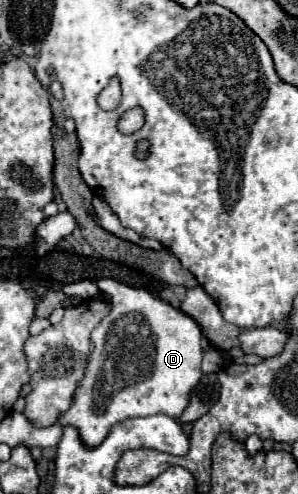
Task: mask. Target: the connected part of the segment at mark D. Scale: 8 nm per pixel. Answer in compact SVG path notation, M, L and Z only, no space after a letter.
M101 278L97 280L97 286L113 308L109 316L105 316L91 334L93 350L85 368L85 378L79 382L75 390L73 406L65 414L61 414L61 418L57 420L59 426L65 426L65 424L75 426L81 434L81 440L87 446L101 444L103 438L109 434L111 426L127 418L165 414L177 420L189 404L189 394L193 386L197 386L197 382L203 376L203 370L201 370L203 332L193 318L169 306L167 302L155 298L147 290L131 288L113 278Z

